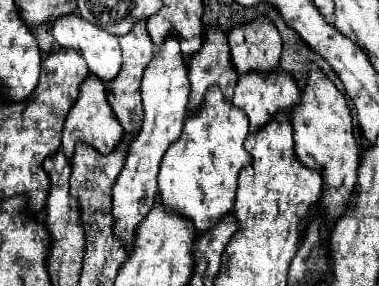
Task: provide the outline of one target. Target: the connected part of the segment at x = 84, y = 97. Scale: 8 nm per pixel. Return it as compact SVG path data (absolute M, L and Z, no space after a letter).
M91 73L87 75L87 79L81 83L79 87L79 97L75 101L75 105L69 111L69 117L65 121L65 129L63 129L63 153L71 159L73 157L73 149L77 141L83 141L91 147L95 147L99 153L107 155L115 149L115 145L119 145L119 141L123 139L123 127L117 121L111 105L105 99L105 83L95 79Z

